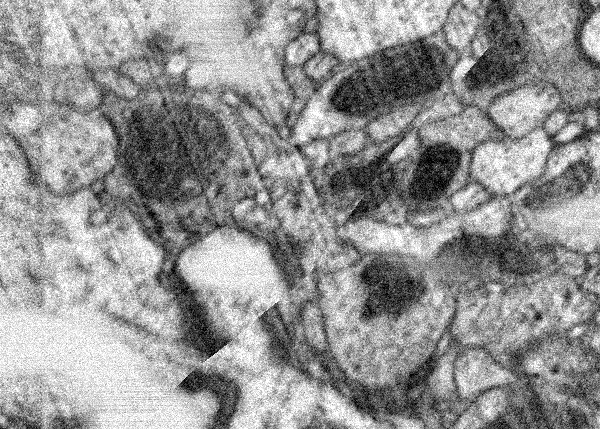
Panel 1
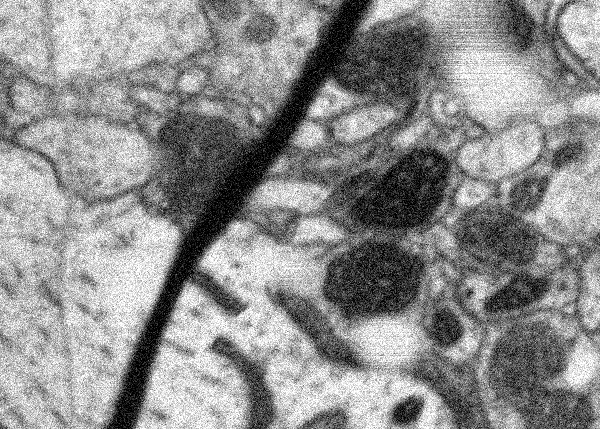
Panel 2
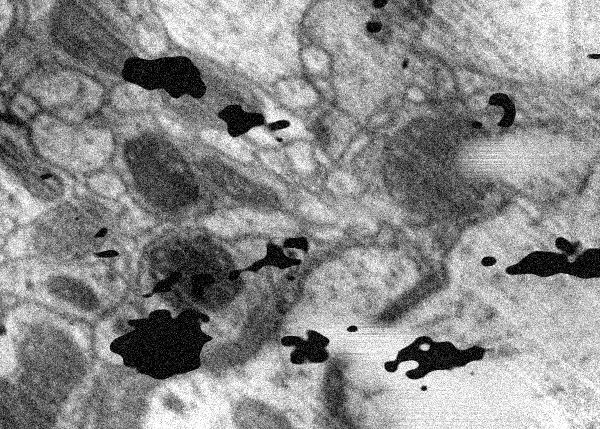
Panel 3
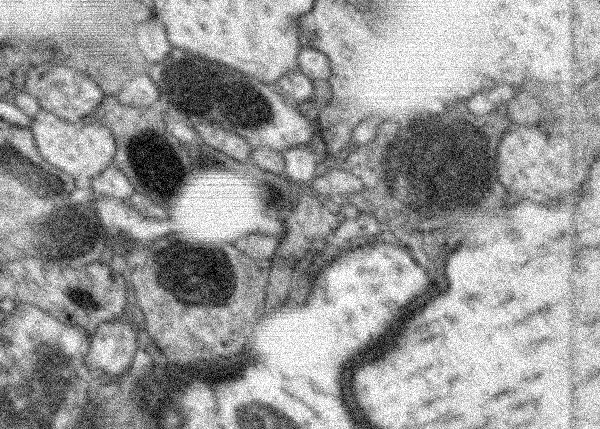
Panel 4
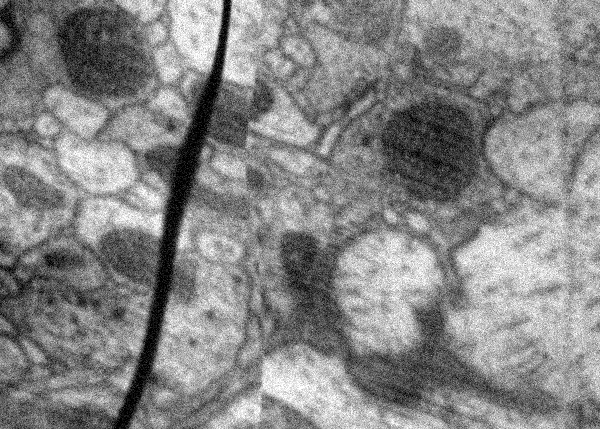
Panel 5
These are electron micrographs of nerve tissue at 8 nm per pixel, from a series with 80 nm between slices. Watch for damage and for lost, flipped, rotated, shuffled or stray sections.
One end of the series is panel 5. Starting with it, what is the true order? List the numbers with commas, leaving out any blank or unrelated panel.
5, 1, 4, 3, 2

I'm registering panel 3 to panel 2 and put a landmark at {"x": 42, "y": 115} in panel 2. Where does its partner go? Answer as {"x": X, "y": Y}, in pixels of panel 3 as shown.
{"x": 592, "y": 119}

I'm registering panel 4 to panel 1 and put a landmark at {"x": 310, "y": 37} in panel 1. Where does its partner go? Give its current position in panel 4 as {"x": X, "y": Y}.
{"x": 302, "y": 53}

